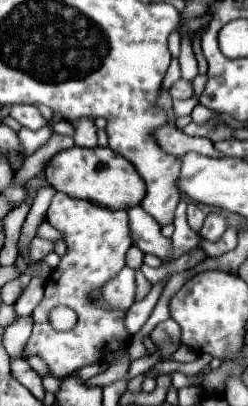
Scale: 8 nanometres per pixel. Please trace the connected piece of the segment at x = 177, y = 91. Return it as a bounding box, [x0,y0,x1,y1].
[171,80,193,98]

